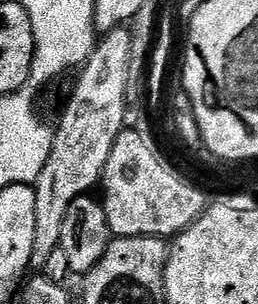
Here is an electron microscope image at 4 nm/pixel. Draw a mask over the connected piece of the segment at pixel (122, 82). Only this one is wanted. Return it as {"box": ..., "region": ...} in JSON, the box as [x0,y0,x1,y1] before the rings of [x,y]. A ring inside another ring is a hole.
{"box":[32,25,132,269],"region":[[[121,25],[115,27],[112,31],[103,32],[99,36],[96,48],[90,53],[87,63],[84,64],[82,70],[79,72],[80,80],[76,83],[76,88],[72,91],[72,96],[68,99],[68,104],[64,107],[64,116],[60,119],[60,124],[55,124],[54,134],[52,137],[52,148],[50,149],[50,157],[46,157],[46,165],[42,165],[42,173],[38,173],[35,181],[36,200],[34,201],[34,253],[32,254],[32,267],[36,269],[43,269],[46,265],[46,260],[53,255],[54,249],[60,247],[60,238],[62,237],[62,221],[66,221],[66,209],[70,209],[70,201],[74,201],[79,195],[89,194],[93,189],[92,186],[99,184],[104,177],[104,170],[106,169],[106,161],[110,161],[110,149],[114,149],[114,141],[118,141],[121,131],[125,130],[124,114],[129,107],[130,102],[127,99],[129,91],[127,82],[130,81],[130,61],[131,61],[131,45],[132,32],[127,26]]]}

